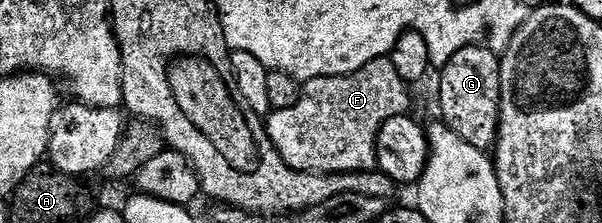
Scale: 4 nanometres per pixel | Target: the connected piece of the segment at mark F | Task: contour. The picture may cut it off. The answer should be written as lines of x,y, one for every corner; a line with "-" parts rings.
382,56
365,66
361,66
361,70
357,70
348,76
322,76
321,78
313,78
306,81
302,85
297,106
289,106
289,110
281,110
280,112
272,111
271,115
266,117
265,127
269,138
273,142
273,146
281,154
281,158
293,170
298,172
316,172
322,176
341,176
345,172
374,172
379,162
377,158
377,138
379,137
379,132
383,128
383,124
389,122
390,119
408,115
409,109
407,107
411,104
411,96
407,93
407,90
409,90
409,84
402,80
400,74
397,74
397,69
391,61
391,57

